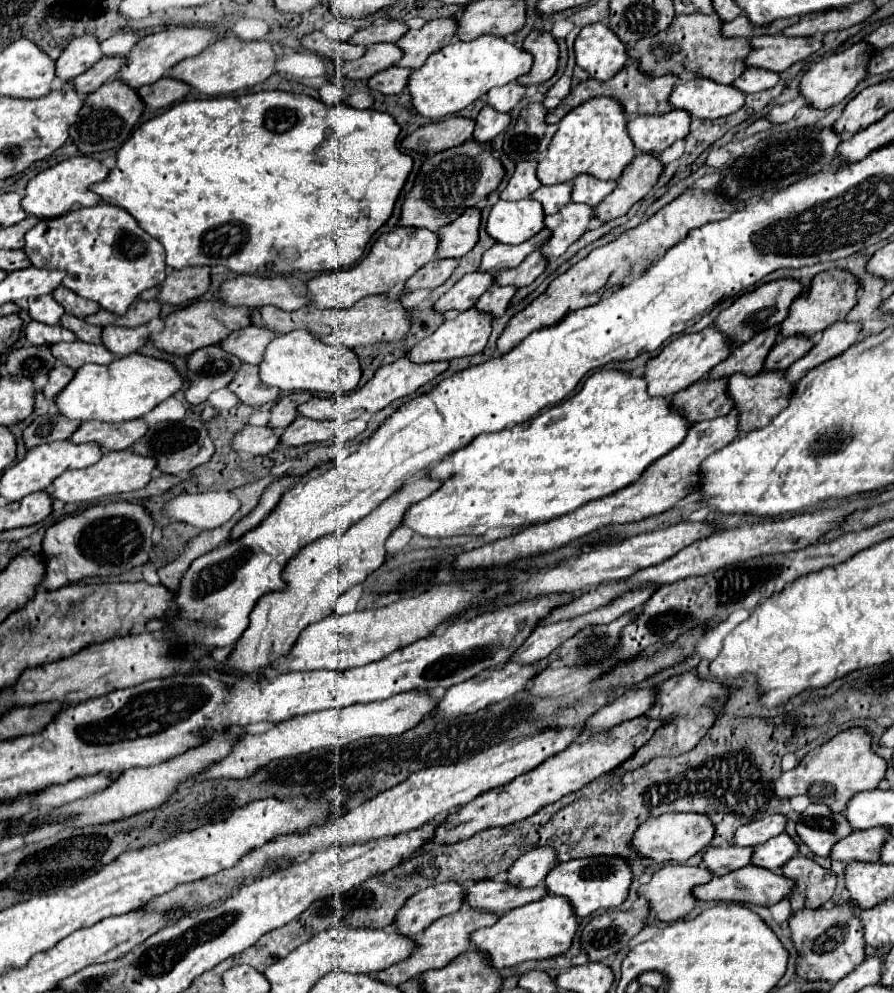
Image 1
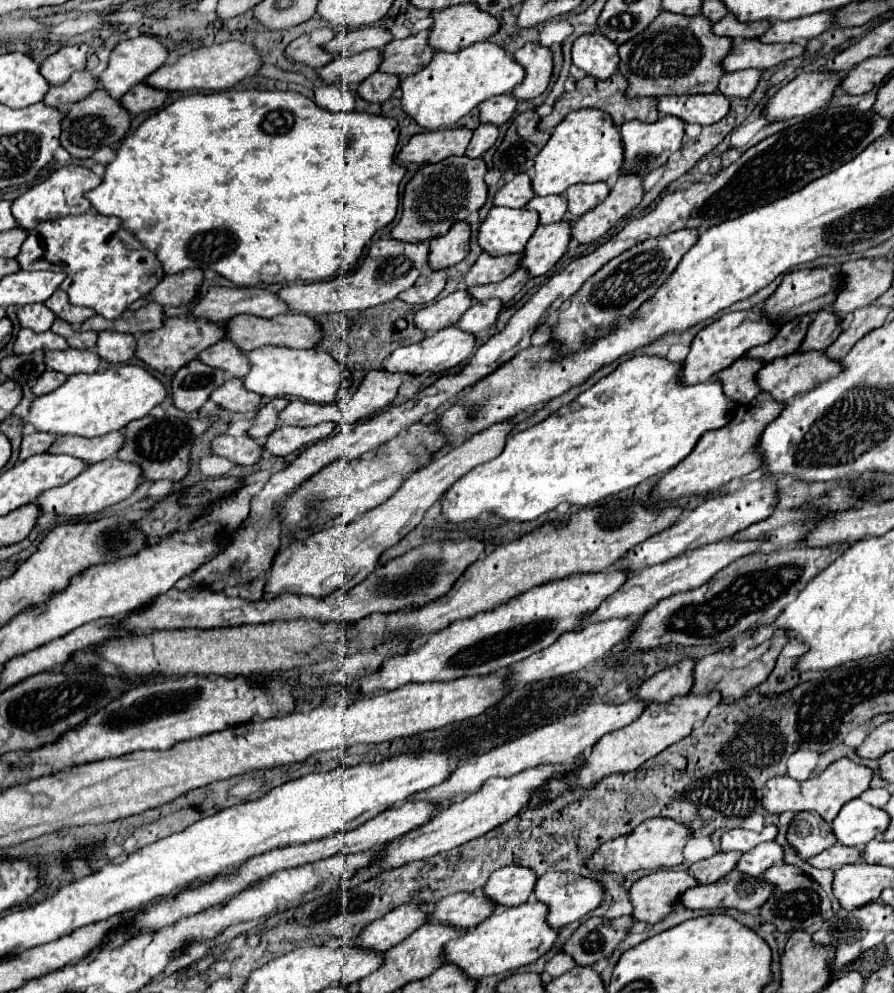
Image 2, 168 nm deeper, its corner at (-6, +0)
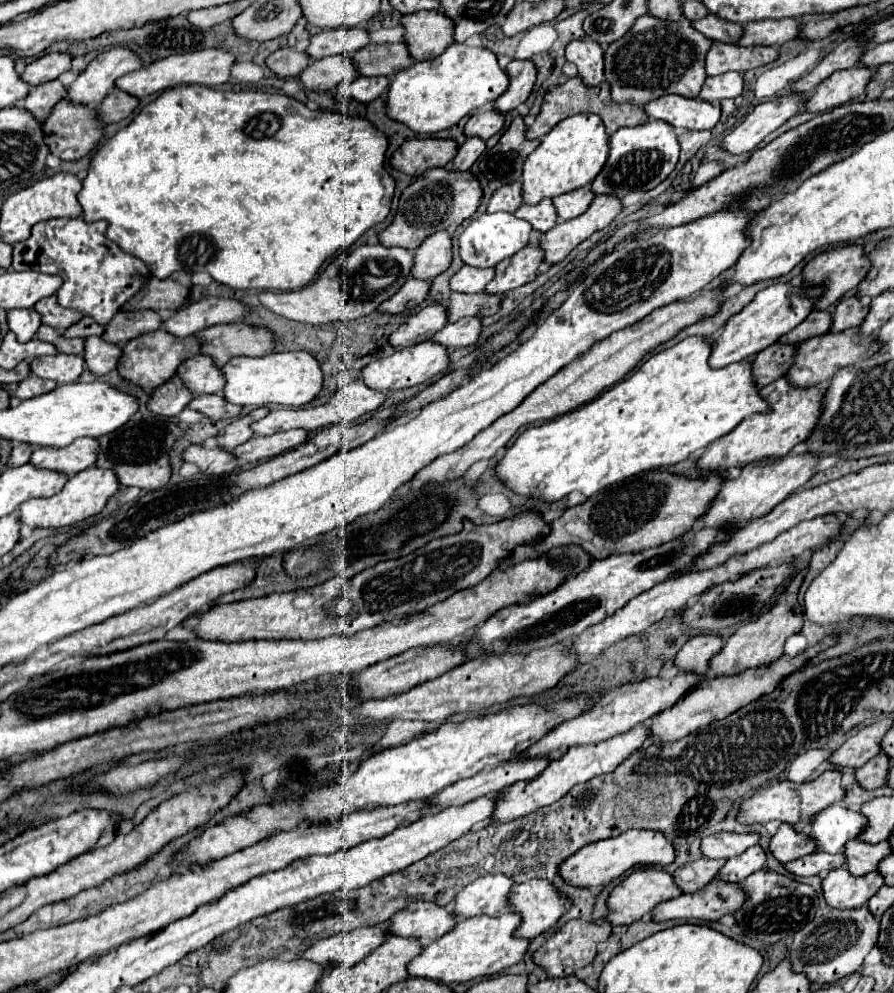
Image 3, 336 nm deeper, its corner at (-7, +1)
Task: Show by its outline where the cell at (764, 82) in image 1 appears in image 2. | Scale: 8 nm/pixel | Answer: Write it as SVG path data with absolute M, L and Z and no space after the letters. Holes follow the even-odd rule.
M745 69L745 71L733 71L733 73L725 73L725 77L721 77L717 91L723 93L725 97L733 99L733 97L749 97L757 85L761 77L761 71L757 69Z

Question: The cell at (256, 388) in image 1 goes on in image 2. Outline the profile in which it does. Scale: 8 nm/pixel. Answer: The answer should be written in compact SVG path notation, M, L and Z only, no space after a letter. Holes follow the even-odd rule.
M225 381L225 385L217 387L211 397L213 403L217 403L219 407L233 411L233 413L247 413L247 411L255 411L259 407L261 397L255 393L249 393L243 387L243 381Z

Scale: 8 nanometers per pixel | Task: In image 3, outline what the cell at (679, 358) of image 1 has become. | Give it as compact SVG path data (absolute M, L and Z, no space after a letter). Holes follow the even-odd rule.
M772 284L756 294L756 298L738 314L730 316L728 322L724 324L722 334L714 340L712 344L712 354L710 354L710 368L722 368L734 362L742 362L744 358L756 356L758 350L768 348L774 344L780 336L790 332L794 326L798 326L814 308L814 298L802 296L800 286L792 284Z

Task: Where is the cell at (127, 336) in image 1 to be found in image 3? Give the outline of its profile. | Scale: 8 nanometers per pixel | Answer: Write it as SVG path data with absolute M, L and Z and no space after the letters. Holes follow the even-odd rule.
M98 336L86 338L84 360L88 370L94 372L96 376L104 376L110 370L114 370L120 362L120 356L122 356L122 348L118 344L110 344Z

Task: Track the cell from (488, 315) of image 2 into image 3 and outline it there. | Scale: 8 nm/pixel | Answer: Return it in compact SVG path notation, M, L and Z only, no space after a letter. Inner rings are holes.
M468 316L460 318L458 322L452 322L444 326L434 340L440 344L446 344L448 348L460 348L460 346L474 346L482 334L482 318Z

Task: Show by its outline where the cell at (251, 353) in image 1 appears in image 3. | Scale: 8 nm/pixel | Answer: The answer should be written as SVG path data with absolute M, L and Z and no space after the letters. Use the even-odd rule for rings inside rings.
M198 354L180 364L178 376L194 394L218 394L226 386L222 368L214 364L208 354Z

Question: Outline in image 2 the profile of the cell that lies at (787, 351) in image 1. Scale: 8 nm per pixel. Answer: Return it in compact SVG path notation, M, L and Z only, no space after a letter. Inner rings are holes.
M829 309L819 311L817 317L813 319L813 323L809 325L809 331L807 331L807 337L801 345L801 351L827 349L841 335L841 329L843 327L841 327L841 319L837 313L833 313Z

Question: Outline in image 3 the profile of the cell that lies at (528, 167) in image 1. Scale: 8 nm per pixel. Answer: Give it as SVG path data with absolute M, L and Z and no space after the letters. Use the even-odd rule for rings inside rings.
M510 182L504 184L494 192L494 196L488 202L488 212L516 212L522 204L522 184L520 182Z

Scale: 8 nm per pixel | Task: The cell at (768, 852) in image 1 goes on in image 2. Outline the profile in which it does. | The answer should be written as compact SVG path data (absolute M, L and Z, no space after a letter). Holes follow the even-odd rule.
M769 841L769 843L761 843L755 849L741 855L735 869L745 875L751 875L751 877L761 877L769 867L773 867L777 863L783 863L783 847L777 845L775 841Z

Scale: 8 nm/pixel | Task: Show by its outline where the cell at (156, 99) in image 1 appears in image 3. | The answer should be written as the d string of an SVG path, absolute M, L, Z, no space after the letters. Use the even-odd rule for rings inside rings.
M114 88L114 92L110 92L110 96L106 96L106 100L98 106L98 114L104 124L112 124L128 118L138 104L138 98L120 88Z

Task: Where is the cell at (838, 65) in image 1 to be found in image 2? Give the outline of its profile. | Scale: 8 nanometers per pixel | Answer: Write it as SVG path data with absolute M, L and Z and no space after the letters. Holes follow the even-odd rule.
M801 73L769 99L763 109L763 117L767 119L767 123L777 123L807 115L823 107L833 97L839 81L841 75L837 73Z

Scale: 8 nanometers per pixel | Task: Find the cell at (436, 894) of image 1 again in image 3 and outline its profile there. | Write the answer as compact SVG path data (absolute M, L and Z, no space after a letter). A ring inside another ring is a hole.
M362 926L348 934L334 934L330 938L318 940L302 954L302 958L314 960L326 968L334 968L338 964L354 966L390 936L392 934L386 930L386 926Z

